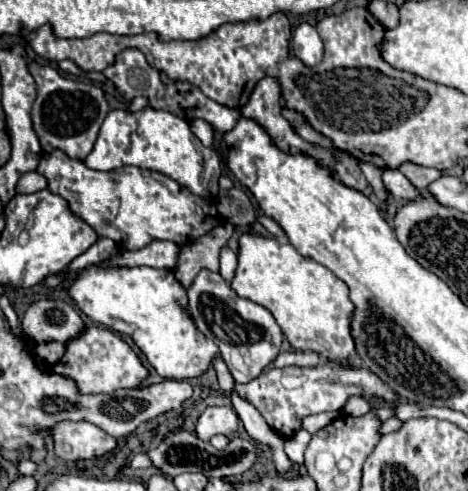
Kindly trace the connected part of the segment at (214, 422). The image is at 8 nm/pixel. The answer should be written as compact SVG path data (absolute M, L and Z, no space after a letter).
M208 407L196 423L196 435L202 441L210 441L214 435L230 437L238 431L238 425L240 419L232 407Z

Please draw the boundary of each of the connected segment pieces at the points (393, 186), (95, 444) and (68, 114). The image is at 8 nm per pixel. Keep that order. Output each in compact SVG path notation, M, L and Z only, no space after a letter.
M398 169L384 170L382 179L386 190L393 197L405 200L414 200L418 197L416 188Z
M60 421L46 435L54 439L54 453L64 461L96 461L114 453L118 441L86 421Z
M30 63L28 69L30 69L30 73L36 81L36 89L38 89L36 101L32 105L32 125L42 143L42 149L44 151L50 151L50 147L62 149L68 157L76 157L76 159L84 161L90 155L90 151L94 149L100 125L110 111L102 89L98 89L90 83L62 77L54 67L38 67L36 63Z

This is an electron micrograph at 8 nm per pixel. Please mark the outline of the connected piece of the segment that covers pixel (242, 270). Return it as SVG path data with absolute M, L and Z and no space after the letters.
M242 235L232 289L240 297L266 307L294 351L312 351L326 361L352 369L362 367L356 341L352 341L354 305L348 301L348 285L330 269L324 269L324 265L300 255L288 241L280 243L274 237Z

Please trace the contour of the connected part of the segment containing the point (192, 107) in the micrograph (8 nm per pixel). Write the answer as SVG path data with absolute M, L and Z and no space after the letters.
M124 49L118 57L116 57L116 63L108 69L102 71L114 85L116 89L124 95L124 99L132 101L134 97L142 95L148 99L148 107L150 109L162 109L162 111L170 111L172 115L178 115L186 121L194 121L194 119L204 119L208 121L218 133L228 133L228 129L234 129L236 121L240 119L240 111L238 109L230 109L230 107L224 107L216 101L212 101L210 97L206 97L198 87L186 83L186 81L174 81L174 83L168 83L164 85L162 79L160 79L160 73L150 67L146 61L144 61L144 55L138 51L138 49Z

